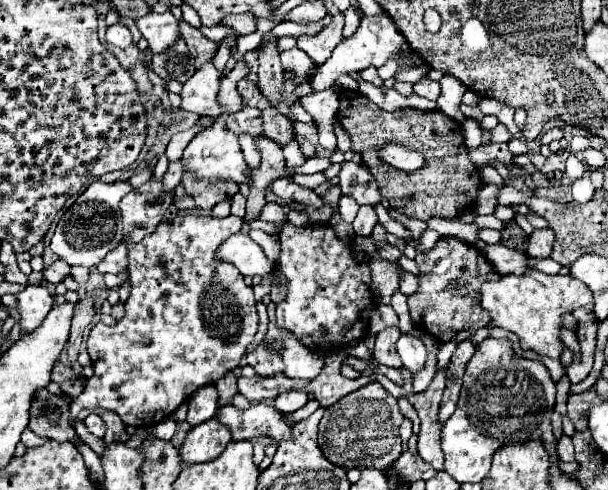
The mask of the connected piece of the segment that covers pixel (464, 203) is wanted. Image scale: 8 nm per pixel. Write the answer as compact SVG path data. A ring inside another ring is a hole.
M342 90L338 122L350 132L352 150L362 154L364 164L370 168L370 172L374 174L380 186L380 194L390 202L394 210L400 210L402 214L418 218L418 220L430 220L434 216L456 218L460 210L476 206L478 190L482 186L480 172L468 156L468 148L462 136L462 124L454 122L446 114L438 110L422 112L422 110L412 110L412 108L386 112L386 110L376 108L364 96L356 92L352 96L352 92ZM386 142L398 142L398 144L404 144L406 148L422 152L426 158L424 168L408 174L380 162L378 150Z

